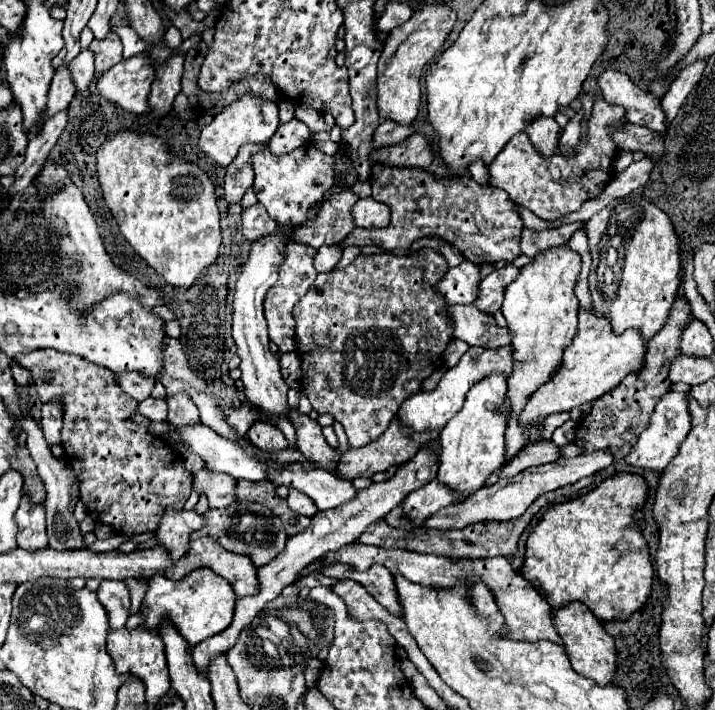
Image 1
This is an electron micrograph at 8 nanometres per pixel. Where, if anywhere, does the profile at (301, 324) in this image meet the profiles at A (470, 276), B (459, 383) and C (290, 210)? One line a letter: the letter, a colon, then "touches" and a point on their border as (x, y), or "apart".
A: touches (438, 288)
B: touches (406, 399)
C: apart

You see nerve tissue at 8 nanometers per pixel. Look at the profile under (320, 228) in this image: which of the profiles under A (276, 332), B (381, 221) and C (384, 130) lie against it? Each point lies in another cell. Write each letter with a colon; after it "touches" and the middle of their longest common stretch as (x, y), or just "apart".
A: touches (305, 244)
B: touches (351, 214)
C: apart

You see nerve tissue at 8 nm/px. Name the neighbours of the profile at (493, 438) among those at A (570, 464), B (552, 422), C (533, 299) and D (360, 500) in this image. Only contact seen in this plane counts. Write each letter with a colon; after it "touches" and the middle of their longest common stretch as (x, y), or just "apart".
A: touches (473, 493)
B: apart
C: touches (504, 439)
D: touches (437, 466)

